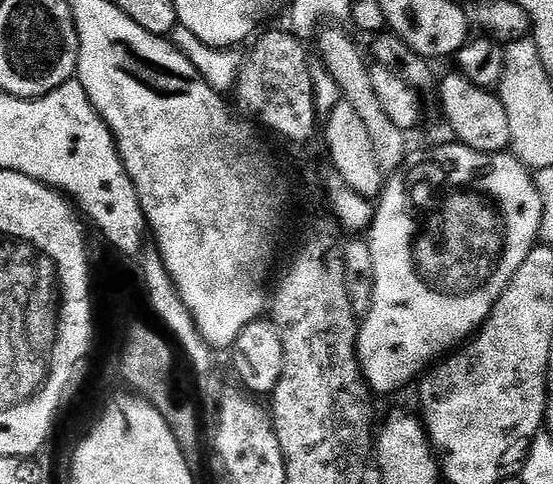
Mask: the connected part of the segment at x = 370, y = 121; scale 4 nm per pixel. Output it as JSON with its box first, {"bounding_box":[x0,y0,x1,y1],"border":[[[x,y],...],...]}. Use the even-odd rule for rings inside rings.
{"bounding_box":[317,25,409,176],"border":[[[327,25],[318,32],[317,40],[319,39],[319,55],[323,58],[322,66],[339,86],[345,102],[353,105],[353,110],[360,115],[361,122],[365,124],[365,130],[369,132],[373,145],[373,157],[377,157],[377,165],[380,170],[384,176],[391,175],[409,154],[408,132],[393,125],[392,119],[385,114],[385,108],[381,106],[381,101],[377,97],[377,89],[373,89],[373,77],[369,63],[363,60],[358,45],[339,27],[342,26]]]}

